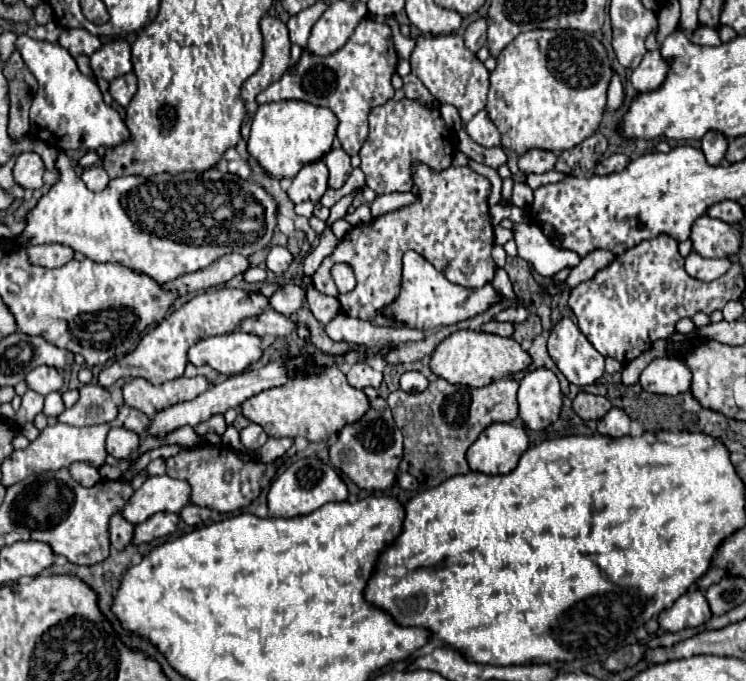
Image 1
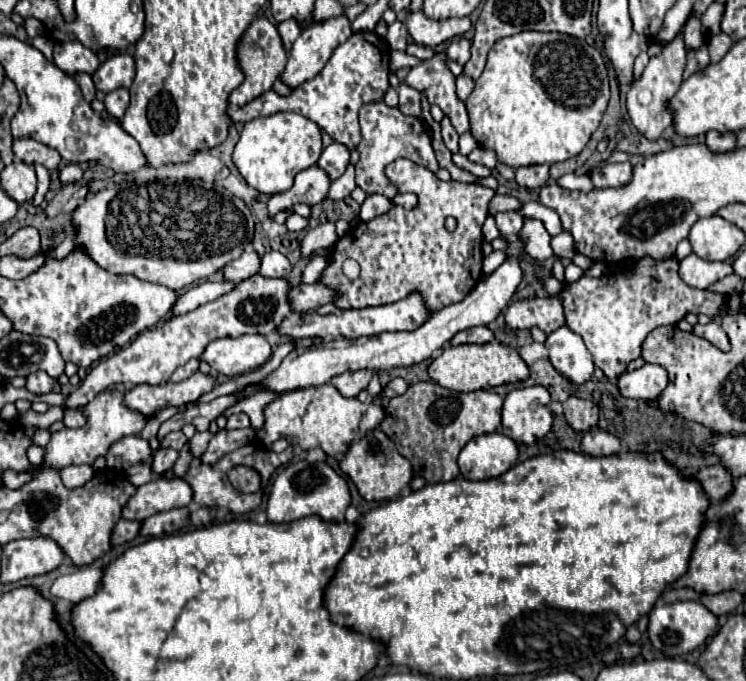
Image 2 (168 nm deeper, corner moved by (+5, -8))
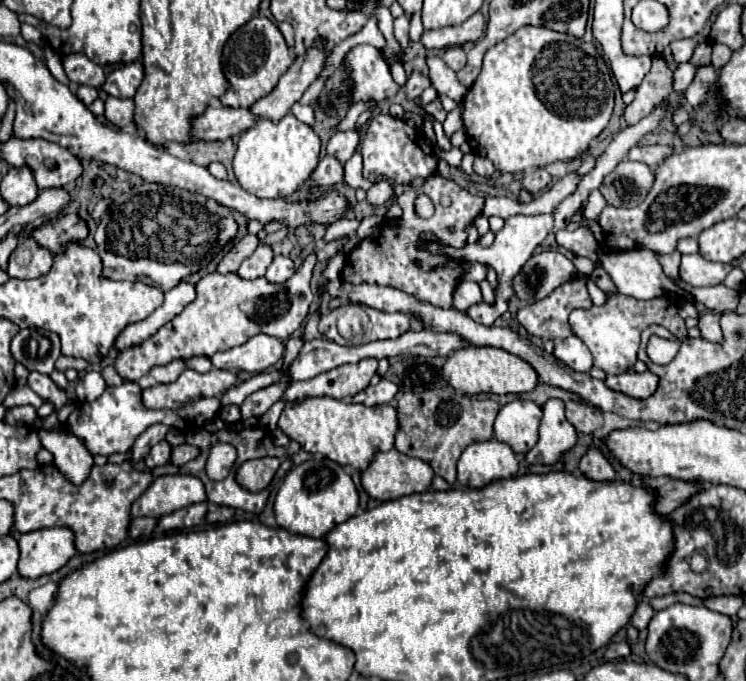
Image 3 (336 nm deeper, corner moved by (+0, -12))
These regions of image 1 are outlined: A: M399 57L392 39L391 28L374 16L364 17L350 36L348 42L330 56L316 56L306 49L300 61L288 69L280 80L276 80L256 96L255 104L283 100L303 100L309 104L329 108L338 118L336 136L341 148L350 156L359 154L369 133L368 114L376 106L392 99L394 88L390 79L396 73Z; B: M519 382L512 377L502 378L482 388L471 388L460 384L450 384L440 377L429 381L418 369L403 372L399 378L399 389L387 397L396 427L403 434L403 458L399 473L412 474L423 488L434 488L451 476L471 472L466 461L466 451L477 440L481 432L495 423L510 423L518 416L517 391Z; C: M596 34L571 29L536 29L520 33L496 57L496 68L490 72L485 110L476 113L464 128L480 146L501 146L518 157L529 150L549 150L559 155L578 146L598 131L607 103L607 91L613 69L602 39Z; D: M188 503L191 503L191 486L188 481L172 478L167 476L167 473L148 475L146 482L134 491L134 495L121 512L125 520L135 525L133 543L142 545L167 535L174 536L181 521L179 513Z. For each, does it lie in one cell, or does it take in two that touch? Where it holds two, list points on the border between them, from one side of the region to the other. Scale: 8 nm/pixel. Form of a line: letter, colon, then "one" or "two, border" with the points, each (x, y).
A: one
B: two, border (429, 381), (422, 391), (410, 393), (399, 389)
C: two, border (485, 110), (487, 117), (497, 129), (501, 145)
D: two, border (178, 513), (157, 511), (135, 525)

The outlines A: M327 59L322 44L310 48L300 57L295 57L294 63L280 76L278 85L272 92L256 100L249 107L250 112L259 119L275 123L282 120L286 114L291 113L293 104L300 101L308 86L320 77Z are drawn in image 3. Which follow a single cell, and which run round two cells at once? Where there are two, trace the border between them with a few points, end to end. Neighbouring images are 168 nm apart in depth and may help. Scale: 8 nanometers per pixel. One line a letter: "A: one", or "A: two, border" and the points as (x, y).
A: one

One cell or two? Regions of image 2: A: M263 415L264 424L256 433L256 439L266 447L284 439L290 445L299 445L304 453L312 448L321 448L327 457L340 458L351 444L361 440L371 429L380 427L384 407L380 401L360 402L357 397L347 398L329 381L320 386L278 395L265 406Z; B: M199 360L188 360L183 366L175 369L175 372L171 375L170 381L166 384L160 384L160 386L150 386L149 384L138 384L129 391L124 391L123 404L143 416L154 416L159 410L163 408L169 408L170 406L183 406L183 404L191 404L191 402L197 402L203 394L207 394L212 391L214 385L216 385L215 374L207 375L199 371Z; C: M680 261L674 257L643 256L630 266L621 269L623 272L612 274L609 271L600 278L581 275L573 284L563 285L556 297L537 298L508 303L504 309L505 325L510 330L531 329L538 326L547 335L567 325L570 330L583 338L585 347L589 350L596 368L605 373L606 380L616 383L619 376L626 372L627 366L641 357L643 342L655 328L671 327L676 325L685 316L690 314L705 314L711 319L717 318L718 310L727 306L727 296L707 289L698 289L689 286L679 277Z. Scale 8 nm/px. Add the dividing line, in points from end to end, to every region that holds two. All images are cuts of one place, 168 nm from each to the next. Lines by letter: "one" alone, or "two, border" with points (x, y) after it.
A: one
B: two, border (198, 371), (181, 381), (170, 381)
C: two, border (557, 296), (563, 310), (566, 324)

